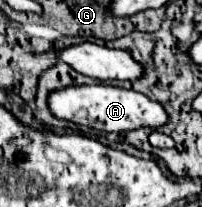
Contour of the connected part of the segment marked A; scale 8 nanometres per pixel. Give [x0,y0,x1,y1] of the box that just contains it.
[47,84,167,132]

